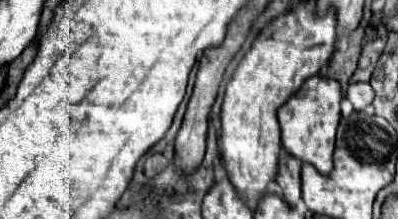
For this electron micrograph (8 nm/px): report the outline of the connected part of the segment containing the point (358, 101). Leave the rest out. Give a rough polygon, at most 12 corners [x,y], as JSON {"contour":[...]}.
{"contour":[[353,83],[347,99],[355,111],[363,111],[373,101],[369,83]]}

